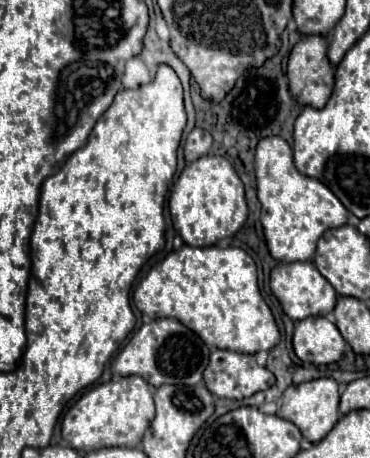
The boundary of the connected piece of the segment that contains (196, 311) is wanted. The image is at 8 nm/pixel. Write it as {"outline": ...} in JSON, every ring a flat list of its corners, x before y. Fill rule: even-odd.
{"outline":[[183,246,153,266,133,292,133,302,149,321,177,318,209,348,241,354,271,350,279,342,279,328,257,286,257,266,241,248]]}

